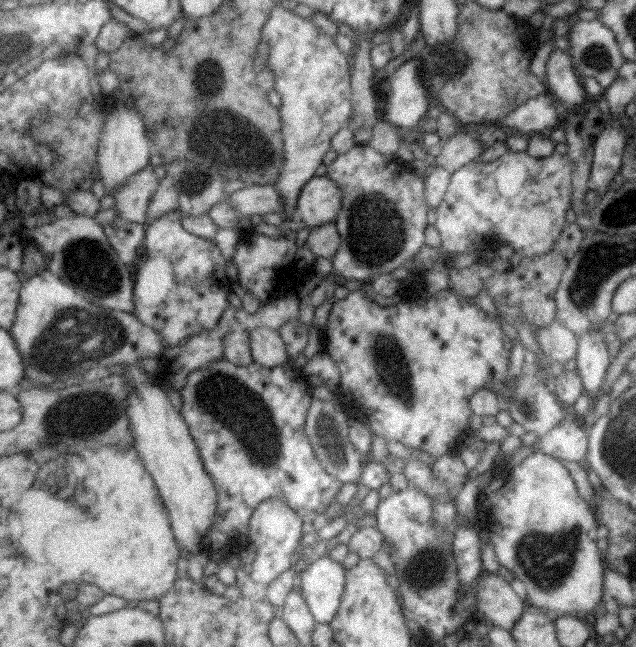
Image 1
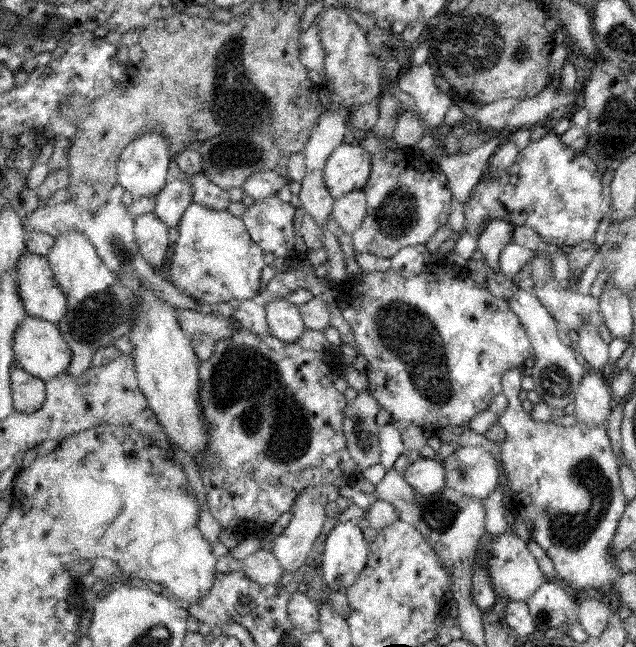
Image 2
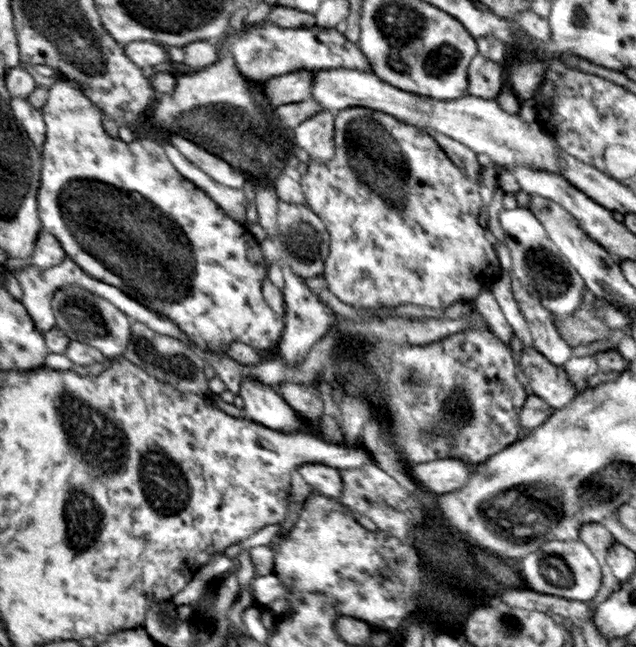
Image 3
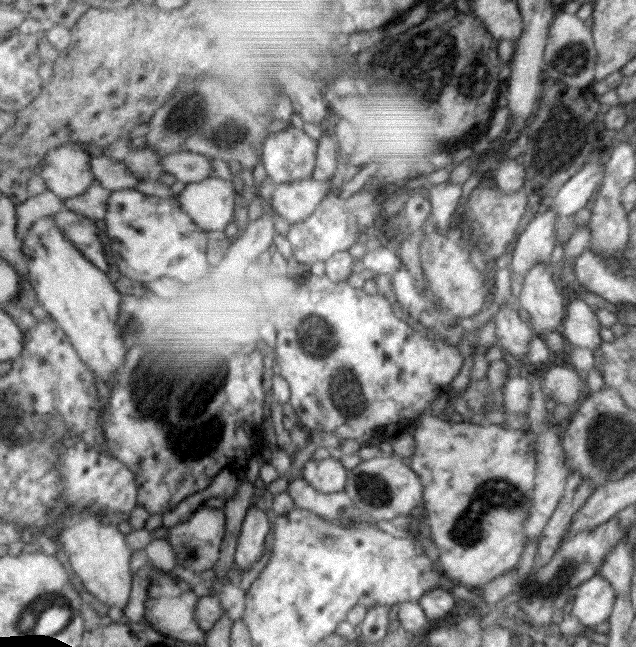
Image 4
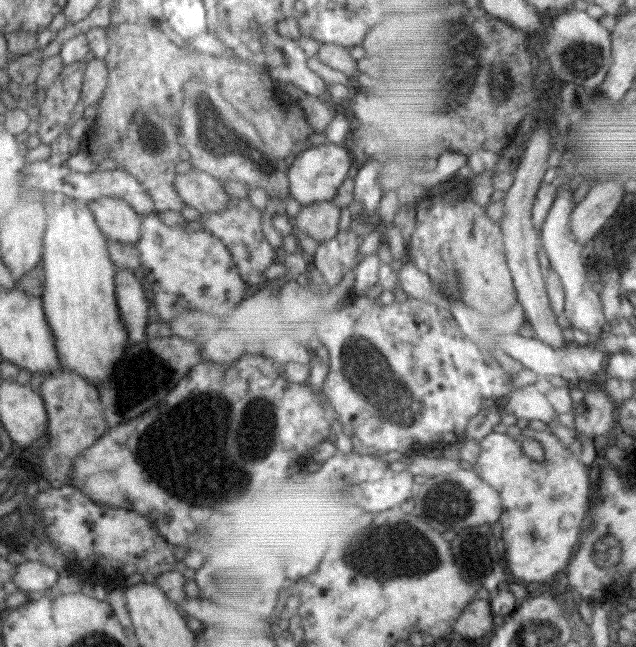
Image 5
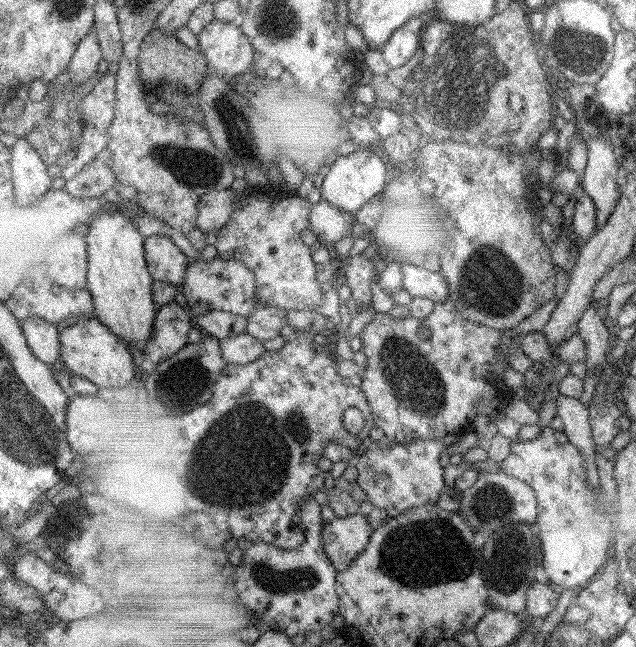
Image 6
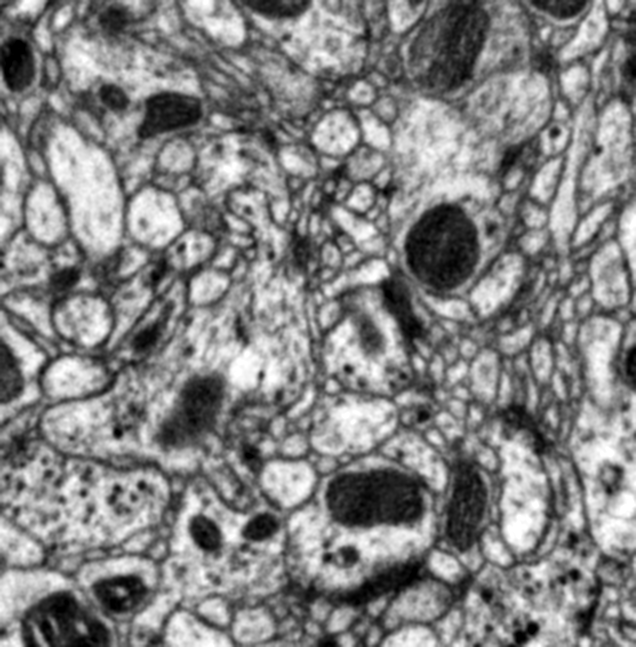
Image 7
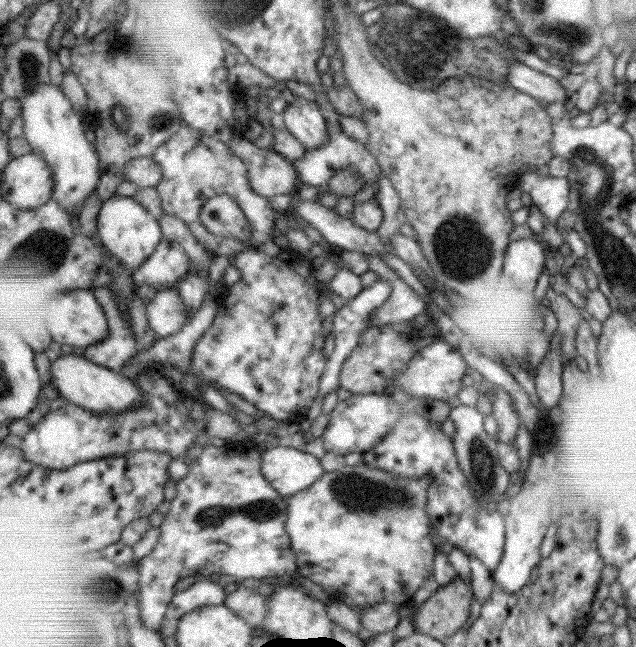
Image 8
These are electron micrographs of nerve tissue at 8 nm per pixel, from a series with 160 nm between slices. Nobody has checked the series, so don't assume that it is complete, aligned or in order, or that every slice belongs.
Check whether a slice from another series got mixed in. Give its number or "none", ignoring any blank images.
3

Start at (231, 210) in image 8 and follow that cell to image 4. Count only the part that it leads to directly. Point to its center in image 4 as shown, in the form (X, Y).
(184, 405)

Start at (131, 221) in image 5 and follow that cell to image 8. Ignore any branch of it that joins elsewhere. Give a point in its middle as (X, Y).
(130, 231)

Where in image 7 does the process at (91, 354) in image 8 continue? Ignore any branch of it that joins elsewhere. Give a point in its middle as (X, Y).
(135, 297)

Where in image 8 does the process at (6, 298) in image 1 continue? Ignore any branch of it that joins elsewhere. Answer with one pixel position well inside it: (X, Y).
(74, 320)

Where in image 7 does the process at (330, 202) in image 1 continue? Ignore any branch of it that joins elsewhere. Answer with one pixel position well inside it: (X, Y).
(337, 134)

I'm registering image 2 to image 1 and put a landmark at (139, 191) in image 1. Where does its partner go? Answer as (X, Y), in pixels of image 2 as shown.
(170, 170)

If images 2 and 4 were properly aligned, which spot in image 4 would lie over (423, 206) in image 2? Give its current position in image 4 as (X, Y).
(361, 218)

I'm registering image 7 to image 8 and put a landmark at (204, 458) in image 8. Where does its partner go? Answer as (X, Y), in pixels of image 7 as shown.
(189, 457)

